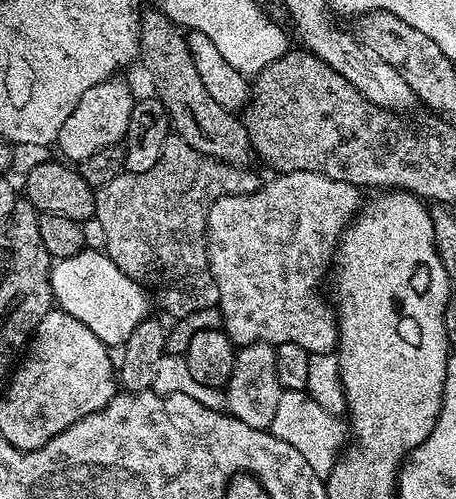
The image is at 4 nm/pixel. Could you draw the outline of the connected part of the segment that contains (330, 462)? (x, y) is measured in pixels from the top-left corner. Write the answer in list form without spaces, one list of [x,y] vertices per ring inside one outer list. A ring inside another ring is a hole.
[[[280,390],[277,410],[269,430],[281,441],[285,441],[285,445],[297,449],[297,453],[305,457],[309,469],[313,469],[313,473],[320,477],[330,473],[349,439],[344,420],[333,413],[325,413],[325,409],[310,399],[306,391]]]

